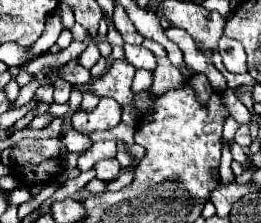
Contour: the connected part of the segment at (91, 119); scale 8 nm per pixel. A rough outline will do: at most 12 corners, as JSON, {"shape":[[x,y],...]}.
{"shape":[[103,97],[93,111],[71,117],[81,133],[107,131],[121,121],[121,105]]}

